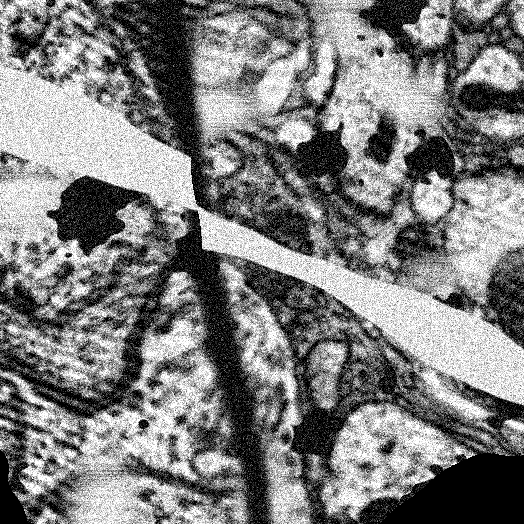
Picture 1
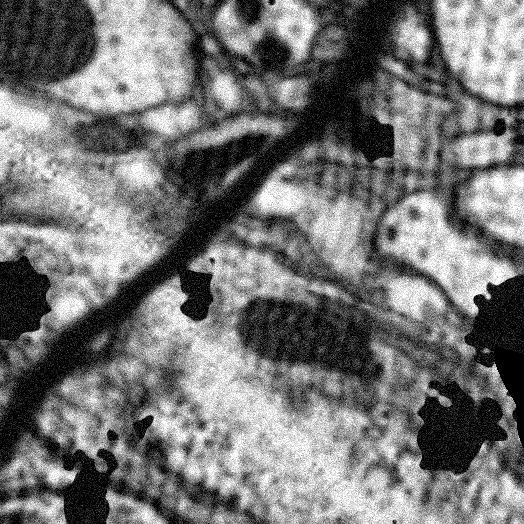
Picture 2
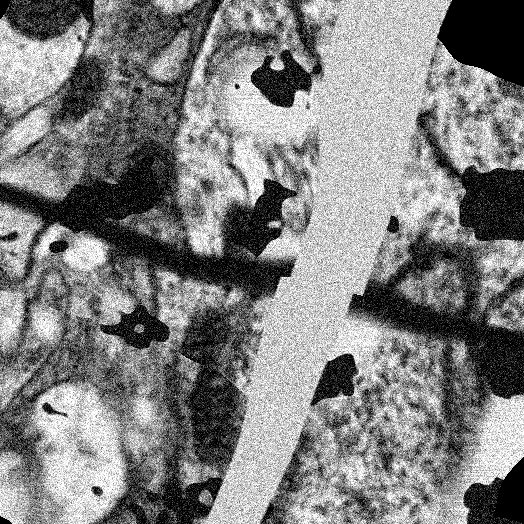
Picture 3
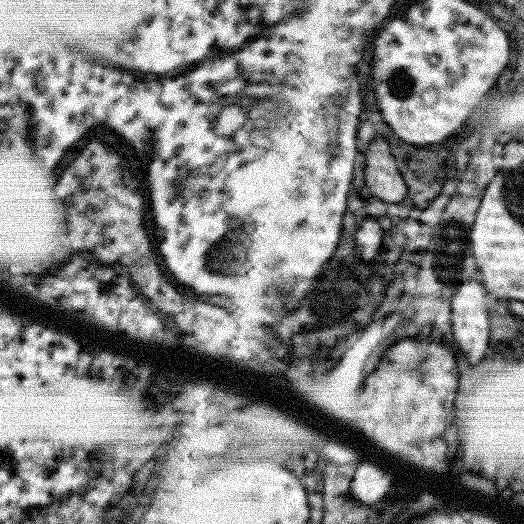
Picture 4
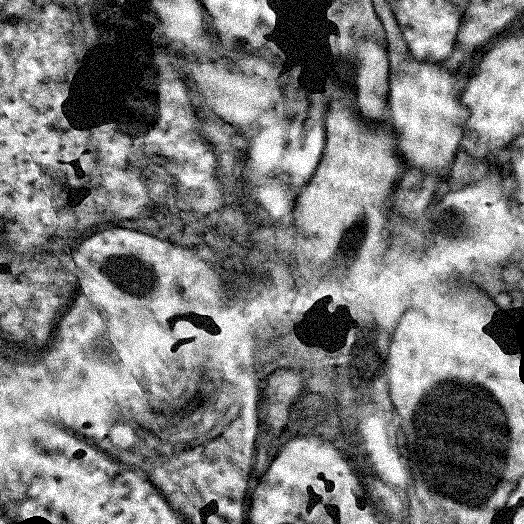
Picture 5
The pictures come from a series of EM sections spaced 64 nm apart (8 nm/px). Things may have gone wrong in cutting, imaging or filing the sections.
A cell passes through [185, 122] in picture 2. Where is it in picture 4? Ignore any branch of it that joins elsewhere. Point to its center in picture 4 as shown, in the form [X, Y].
[471, 325]

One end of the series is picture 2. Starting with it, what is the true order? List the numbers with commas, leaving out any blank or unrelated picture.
2, 5, 1, 3, 4

